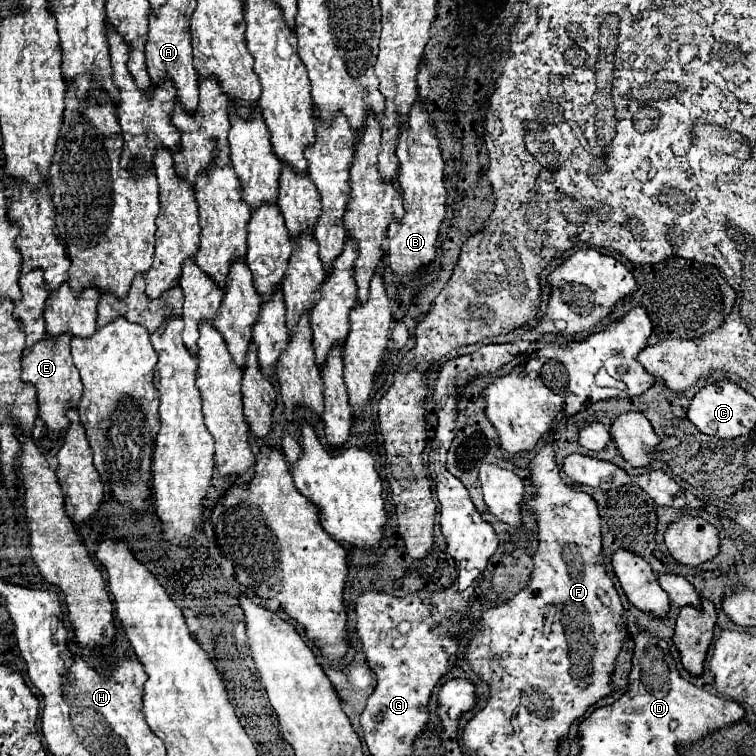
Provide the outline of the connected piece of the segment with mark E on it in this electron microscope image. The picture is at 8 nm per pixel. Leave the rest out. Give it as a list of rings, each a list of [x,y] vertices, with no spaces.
[[[64,334],[64,336],[56,338],[56,340],[46,336],[30,352],[24,352],[22,380],[36,388],[38,416],[46,424],[48,434],[52,438],[58,438],[70,426],[70,420],[66,416],[68,410],[78,408],[80,398],[82,398],[82,382],[80,382],[78,370],[76,370],[76,366],[72,362],[72,354],[70,354],[70,334]]]

